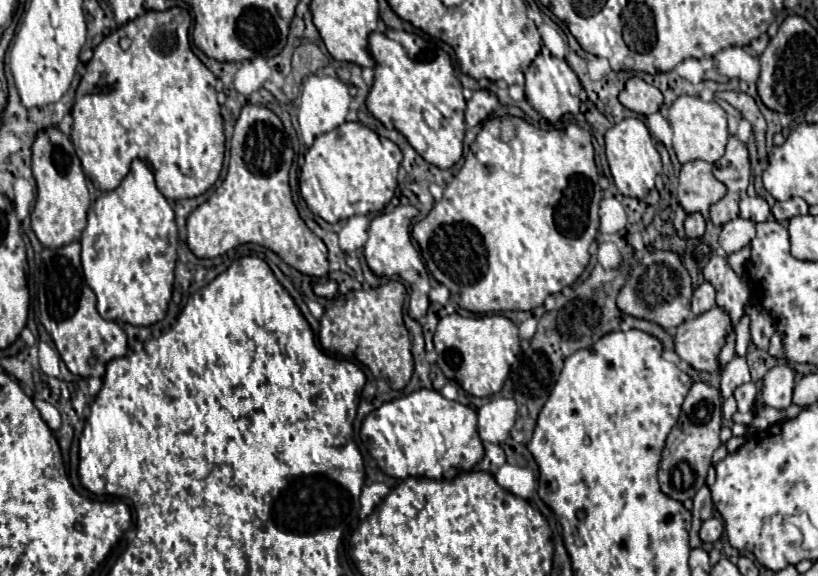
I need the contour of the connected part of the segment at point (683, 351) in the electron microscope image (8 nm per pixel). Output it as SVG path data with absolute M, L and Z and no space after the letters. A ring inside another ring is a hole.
M714 306L680 324L674 334L676 354L692 368L712 374L716 372L716 356L720 354L728 332L732 332L728 314L724 308Z

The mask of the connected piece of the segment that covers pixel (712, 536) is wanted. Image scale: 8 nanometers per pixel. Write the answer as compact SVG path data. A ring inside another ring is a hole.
M708 518L708 520L702 524L702 528L700 528L700 540L714 544L716 540L720 540L722 532L724 532L722 520L718 520L718 518Z

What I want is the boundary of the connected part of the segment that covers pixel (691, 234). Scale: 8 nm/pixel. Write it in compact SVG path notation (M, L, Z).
M688 214L686 220L684 220L684 228L686 228L686 236L688 238L696 238L700 240L704 236L704 230L706 230L706 220L702 214Z

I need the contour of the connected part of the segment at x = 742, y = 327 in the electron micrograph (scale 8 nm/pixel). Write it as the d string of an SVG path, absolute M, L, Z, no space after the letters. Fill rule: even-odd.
M748 310L744 312L744 316L740 318L740 322L734 326L736 332L736 354L738 356L746 356L746 348L750 342L750 320L748 320Z

